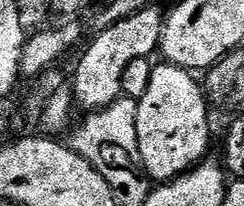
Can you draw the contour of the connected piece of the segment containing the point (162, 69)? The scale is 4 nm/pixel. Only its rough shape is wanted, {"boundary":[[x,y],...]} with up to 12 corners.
{"boundary":[[159,62],[138,100],[136,137],[155,184],[207,158],[203,84]]}

